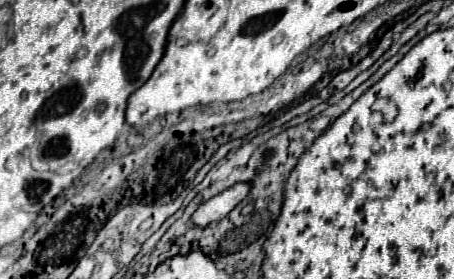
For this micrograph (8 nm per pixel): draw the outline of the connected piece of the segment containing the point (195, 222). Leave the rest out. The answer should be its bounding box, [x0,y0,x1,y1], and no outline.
[189,183,249,227]

